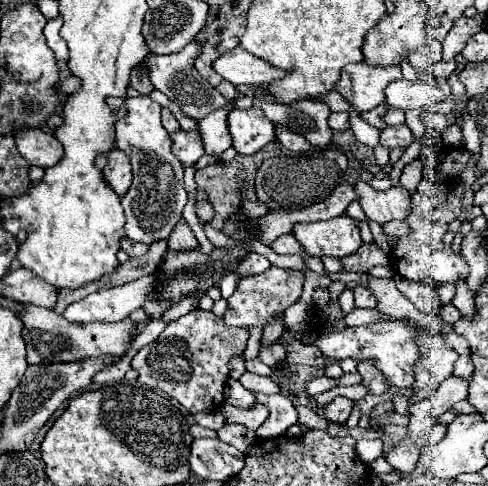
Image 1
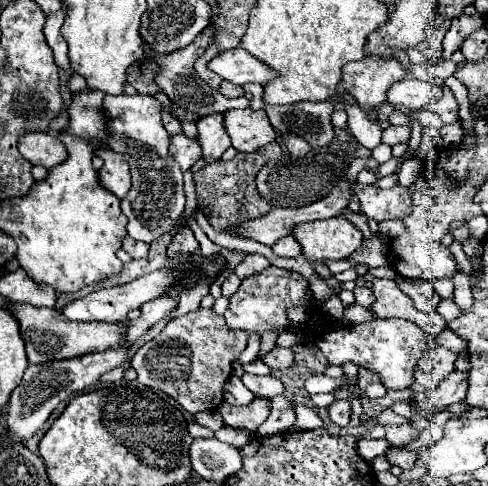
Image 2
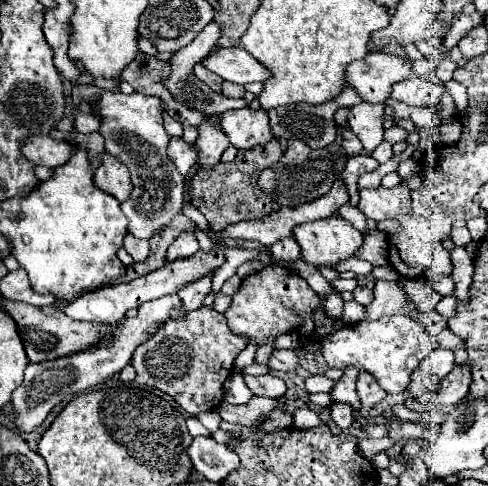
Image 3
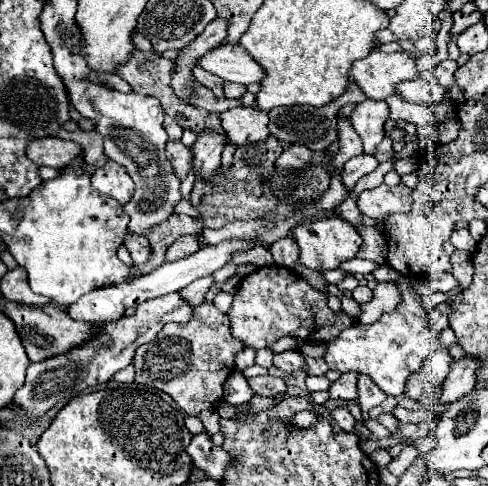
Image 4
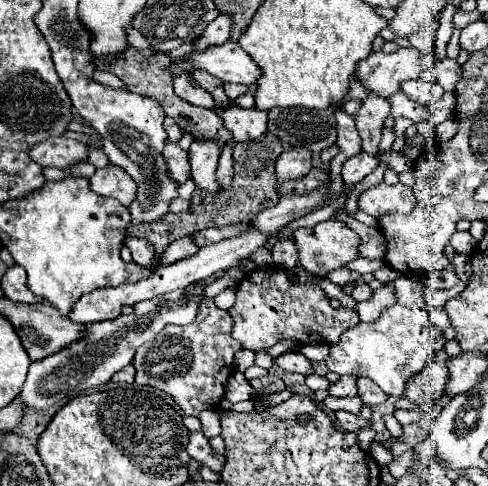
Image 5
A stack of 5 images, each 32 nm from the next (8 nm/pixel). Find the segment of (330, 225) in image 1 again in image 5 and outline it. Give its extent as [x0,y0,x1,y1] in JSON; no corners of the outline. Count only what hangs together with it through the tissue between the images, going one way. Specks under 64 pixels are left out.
[294,218,360,276]

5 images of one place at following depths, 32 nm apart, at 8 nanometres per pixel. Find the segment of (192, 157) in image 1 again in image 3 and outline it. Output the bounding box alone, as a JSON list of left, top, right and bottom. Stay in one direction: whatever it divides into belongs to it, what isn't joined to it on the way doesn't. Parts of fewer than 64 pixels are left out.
[168,138,198,176]

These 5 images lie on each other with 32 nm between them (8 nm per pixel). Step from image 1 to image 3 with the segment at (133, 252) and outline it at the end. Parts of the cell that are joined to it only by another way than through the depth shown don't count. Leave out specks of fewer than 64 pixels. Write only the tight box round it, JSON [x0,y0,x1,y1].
[124,234,150,262]

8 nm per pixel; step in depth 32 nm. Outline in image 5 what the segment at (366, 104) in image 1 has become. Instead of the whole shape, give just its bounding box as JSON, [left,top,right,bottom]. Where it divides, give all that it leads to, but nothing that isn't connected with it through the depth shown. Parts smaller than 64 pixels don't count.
[354,48,422,98]

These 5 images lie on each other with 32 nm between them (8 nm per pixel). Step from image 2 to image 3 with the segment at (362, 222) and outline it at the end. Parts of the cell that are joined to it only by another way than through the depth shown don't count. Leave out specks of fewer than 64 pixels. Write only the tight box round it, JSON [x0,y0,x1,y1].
[338,202,369,233]

